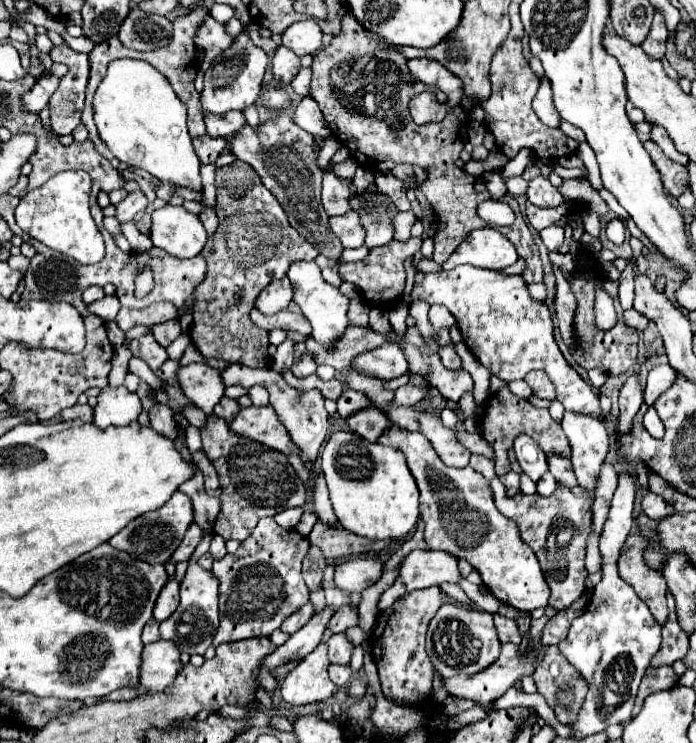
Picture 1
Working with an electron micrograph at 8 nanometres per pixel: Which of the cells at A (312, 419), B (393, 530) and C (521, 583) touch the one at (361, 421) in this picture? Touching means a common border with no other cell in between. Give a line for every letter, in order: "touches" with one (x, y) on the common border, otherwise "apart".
A: apart
B: touches (360, 435)
C: touches (384, 433)

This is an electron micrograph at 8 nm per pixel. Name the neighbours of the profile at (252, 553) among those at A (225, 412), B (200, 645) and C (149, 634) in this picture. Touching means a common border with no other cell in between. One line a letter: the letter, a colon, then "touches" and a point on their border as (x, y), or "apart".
A: apart
B: touches (218, 604)
C: apart

